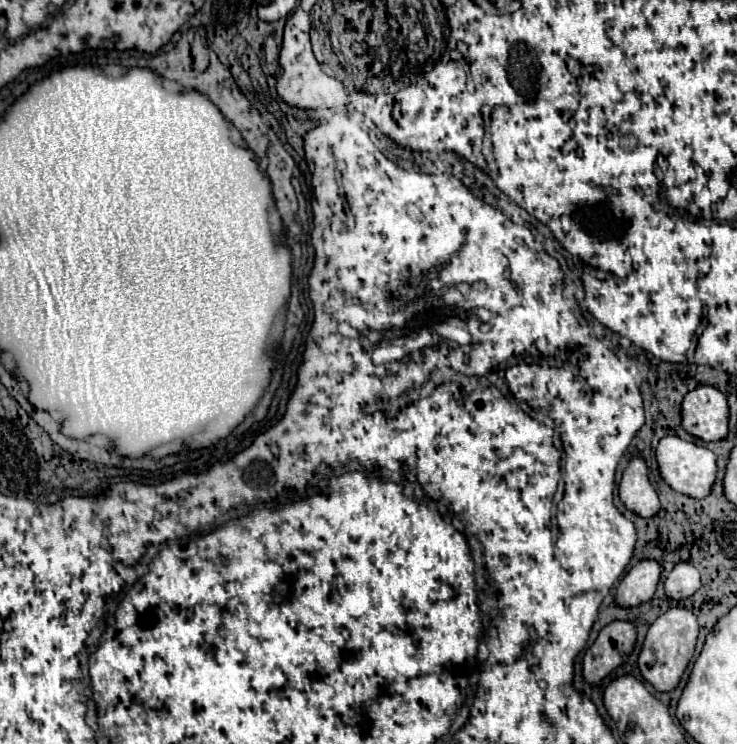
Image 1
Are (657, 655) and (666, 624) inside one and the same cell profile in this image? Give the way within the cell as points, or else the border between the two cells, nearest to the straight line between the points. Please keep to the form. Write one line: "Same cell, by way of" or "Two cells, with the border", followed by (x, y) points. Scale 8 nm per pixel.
Same cell, by way of (659, 640)

